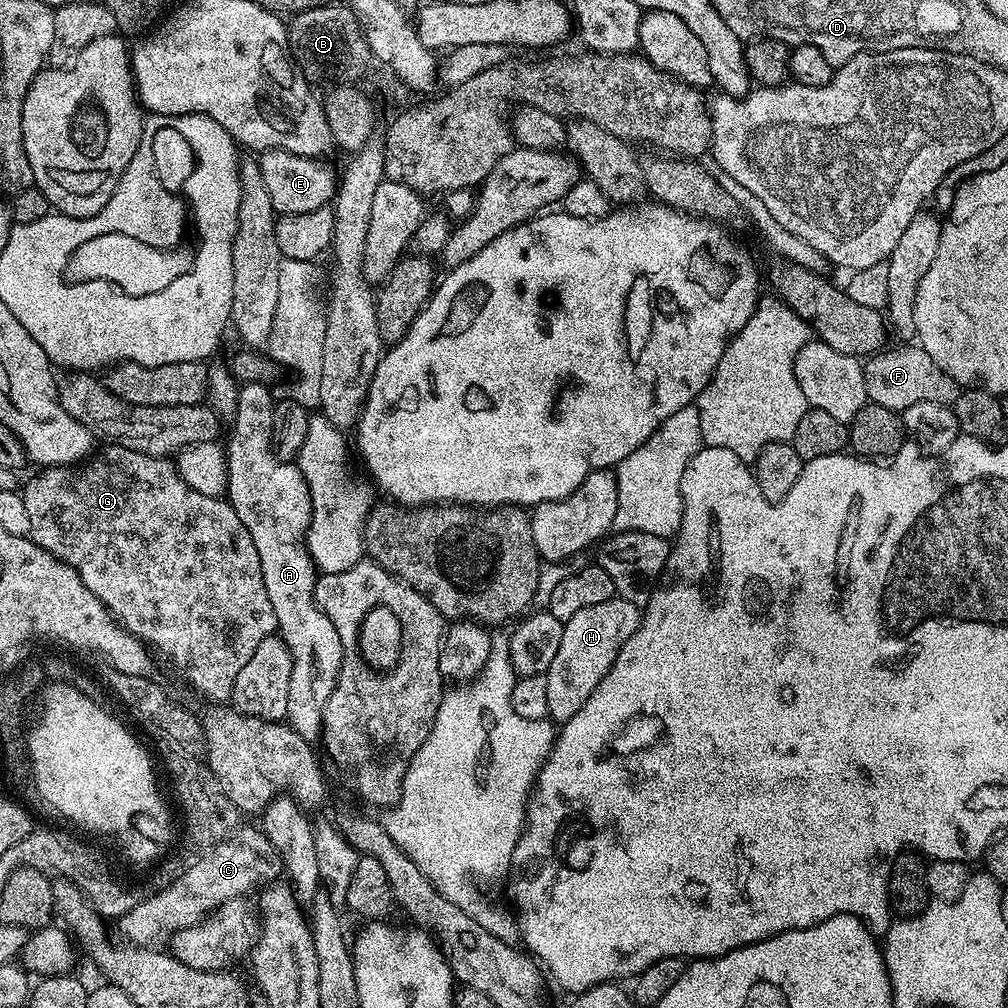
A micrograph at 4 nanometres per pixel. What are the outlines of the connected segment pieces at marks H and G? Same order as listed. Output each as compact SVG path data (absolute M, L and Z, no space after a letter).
M613 598L598 602L598 606L586 606L586 610L578 610L574 618L564 621L562 643L558 645L554 662L550 662L550 670L546 673L546 699L550 702L548 715L553 721L569 720L582 710L586 698L598 690L598 682L602 682L614 666L614 658L618 658L622 646L626 646L628 639L638 630L641 619L642 612L637 604Z
M108 446L105 452L98 452L81 463L44 468L37 471L40 472L37 476L29 478L28 485L22 488L26 514L30 517L28 539L42 546L42 550L54 554L54 558L69 564L80 575L82 582L86 582L90 594L94 594L103 602L104 607L119 620L120 625L148 645L153 653L161 652L176 667L177 674L198 695L205 696L208 702L231 701L234 682L238 679L242 666L246 666L246 662L254 655L254 649L262 642L262 638L273 635L277 631L274 606L270 604L270 594L266 592L258 546L254 546L254 538L250 536L250 530L242 526L242 518L234 514L227 499L198 494L198 490L190 490L190 486L182 482L175 463L171 459L151 456L145 452L135 452L119 446Z

